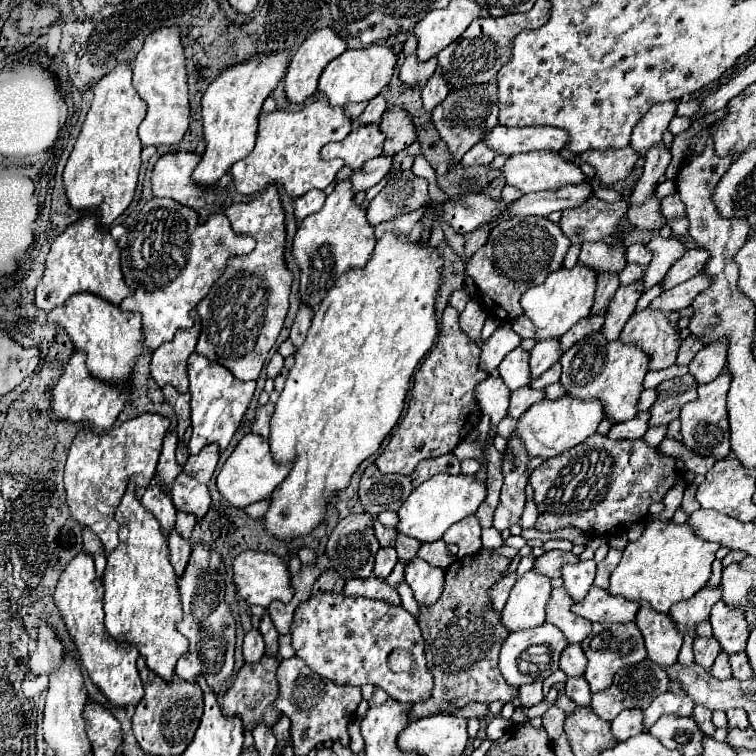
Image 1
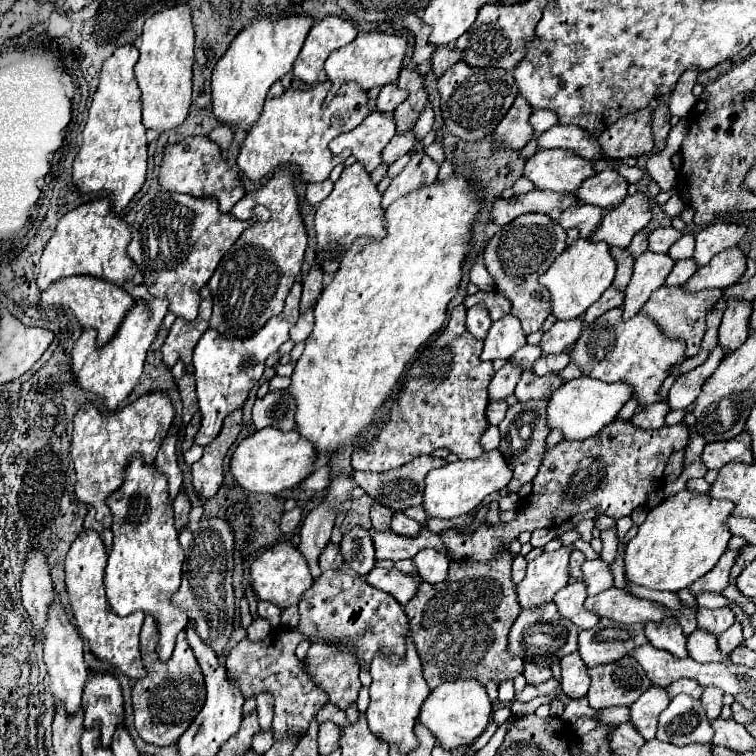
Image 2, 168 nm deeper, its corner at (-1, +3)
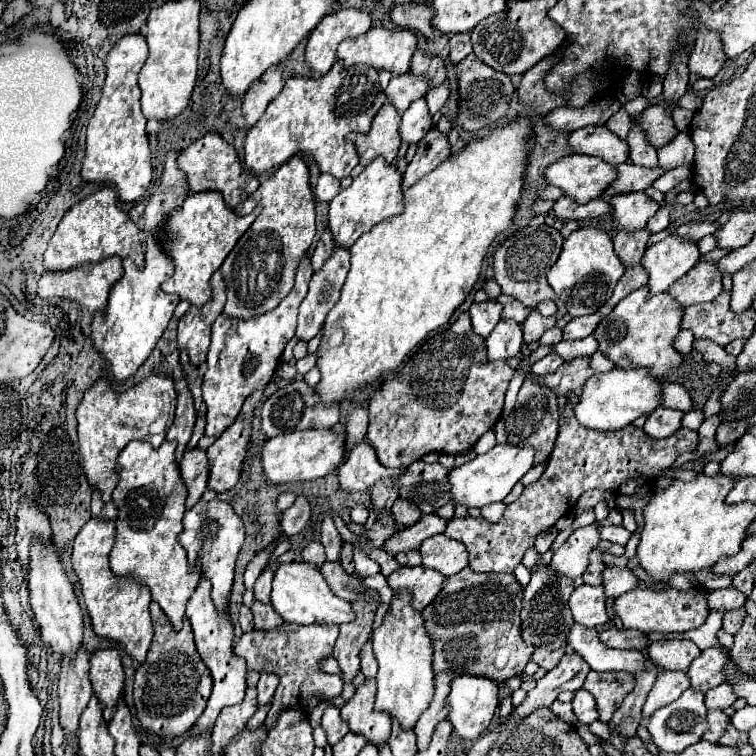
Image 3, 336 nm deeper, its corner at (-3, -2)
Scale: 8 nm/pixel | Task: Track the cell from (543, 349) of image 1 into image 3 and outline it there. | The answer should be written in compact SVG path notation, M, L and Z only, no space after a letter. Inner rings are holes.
M599 314L583 316L583 318L573 318L565 328L563 328L563 340L581 340L593 334L593 330L599 324Z

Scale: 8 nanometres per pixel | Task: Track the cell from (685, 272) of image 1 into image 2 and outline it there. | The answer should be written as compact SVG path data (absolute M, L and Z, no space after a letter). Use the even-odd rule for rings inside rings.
M725 221L709 223L703 231L695 235L697 247L695 247L693 259L699 263L699 267L707 265L713 255L721 253L723 249L731 245L737 245L743 239L745 231L747 231L745 225L735 225L735 223L725 223Z

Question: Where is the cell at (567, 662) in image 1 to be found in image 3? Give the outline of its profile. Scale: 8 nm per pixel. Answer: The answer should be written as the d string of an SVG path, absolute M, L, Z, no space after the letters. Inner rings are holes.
M583 688L575 692L575 698L573 698L571 704L573 704L573 712L575 712L575 716L579 718L579 722L583 722L583 724L591 724L593 720L599 718L593 696L589 696L589 692L585 692Z

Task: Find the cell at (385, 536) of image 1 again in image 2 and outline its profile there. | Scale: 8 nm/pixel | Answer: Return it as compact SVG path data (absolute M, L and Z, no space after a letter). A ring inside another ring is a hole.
M373 503L373 507L371 507L371 523L373 523L373 529L377 531L387 531L389 529L389 521L391 521L391 515L393 515L393 511L389 509L389 507L385 507L385 505L381 505L381 503Z

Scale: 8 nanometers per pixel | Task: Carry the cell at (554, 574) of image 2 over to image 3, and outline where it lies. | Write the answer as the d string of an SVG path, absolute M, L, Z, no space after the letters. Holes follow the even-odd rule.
M595 524L577 528L567 542L553 552L551 558L551 568L567 578L577 578L585 572L587 564L589 564L589 552L597 546L599 542L599 528Z

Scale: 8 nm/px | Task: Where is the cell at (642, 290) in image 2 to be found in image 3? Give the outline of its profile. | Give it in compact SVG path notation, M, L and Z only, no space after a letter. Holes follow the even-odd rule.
M675 234L647 246L641 264L649 274L649 296L665 292L675 280L679 280L697 264L699 256L701 254L695 242L677 238Z

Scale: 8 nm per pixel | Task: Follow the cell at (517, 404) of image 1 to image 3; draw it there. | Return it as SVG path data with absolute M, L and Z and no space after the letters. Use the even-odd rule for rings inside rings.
M577 358L573 362L565 362L553 374L545 374L545 376L527 374L527 380L537 378L537 382L541 386L547 386L551 392L555 392L555 396L561 396L561 394L567 396L567 392L577 394L589 376L593 376L593 370L589 368L589 358Z

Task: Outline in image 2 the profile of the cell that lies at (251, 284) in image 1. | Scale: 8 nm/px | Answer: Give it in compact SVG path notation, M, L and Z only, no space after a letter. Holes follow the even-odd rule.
M279 167L263 187L247 193L239 203L235 203L231 213L243 221L257 216L257 221L241 233L209 279L215 301L209 323L219 333L247 337L259 331L267 319L283 311L285 297L303 263L307 229L299 211L293 173L287 167Z

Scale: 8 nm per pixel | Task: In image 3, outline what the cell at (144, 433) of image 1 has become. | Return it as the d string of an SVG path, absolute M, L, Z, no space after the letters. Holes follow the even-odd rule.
M153 374L135 388L115 394L105 380L99 380L89 392L85 392L77 408L77 434L79 454L83 458L85 476L91 488L99 490L103 502L111 500L111 492L117 484L117 456L131 442L141 440L159 448L167 430L173 423L177 394L173 380L163 374Z

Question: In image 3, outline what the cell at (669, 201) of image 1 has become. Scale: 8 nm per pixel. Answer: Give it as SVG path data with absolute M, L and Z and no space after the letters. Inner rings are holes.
M637 124L631 126L629 136L627 136L627 144L629 144L629 158L633 160L633 164L643 166L643 168L657 168L657 152L653 146L647 144L645 136L641 134L641 128L637 128Z

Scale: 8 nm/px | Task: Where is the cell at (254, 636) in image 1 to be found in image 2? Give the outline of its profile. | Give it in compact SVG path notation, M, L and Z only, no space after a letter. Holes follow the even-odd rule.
M263 617L253 619L253 623L247 627L247 637L249 637L249 639L263 639L263 637L267 637L269 633L271 633L271 625L269 625L269 621L263 619Z

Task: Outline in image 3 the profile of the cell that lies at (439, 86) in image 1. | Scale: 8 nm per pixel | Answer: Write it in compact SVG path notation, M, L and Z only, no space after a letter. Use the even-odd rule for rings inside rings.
M455 34L449 38L449 60L453 64L461 62L465 56L471 54L471 40L469 34Z

